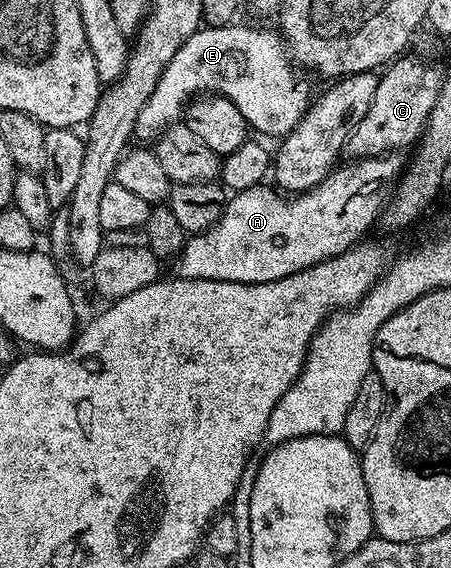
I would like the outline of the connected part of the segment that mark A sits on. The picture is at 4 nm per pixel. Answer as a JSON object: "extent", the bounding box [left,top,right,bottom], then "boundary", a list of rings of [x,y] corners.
{"extent":[173,151,405,283],"boundary":[[[396,151],[394,153],[383,153],[379,157],[365,157],[362,159],[352,160],[352,165],[346,163],[340,164],[338,167],[332,169],[328,177],[325,178],[316,189],[308,189],[306,193],[297,193],[291,196],[284,196],[278,188],[270,187],[266,184],[254,185],[248,189],[238,190],[228,200],[223,217],[213,227],[209,227],[204,233],[196,233],[188,236],[187,242],[183,245],[183,250],[179,252],[179,256],[174,258],[173,266],[175,265],[175,273],[185,279],[213,279],[214,281],[228,281],[229,283],[269,283],[277,279],[285,279],[285,275],[293,275],[297,271],[305,271],[309,267],[313,267],[317,263],[321,263],[330,257],[341,255],[352,245],[358,245],[364,240],[363,232],[370,227],[371,224],[380,220],[381,214],[387,208],[387,203],[391,199],[391,194],[395,192],[395,186],[399,184],[399,178],[403,175],[405,168],[404,154]]]}

